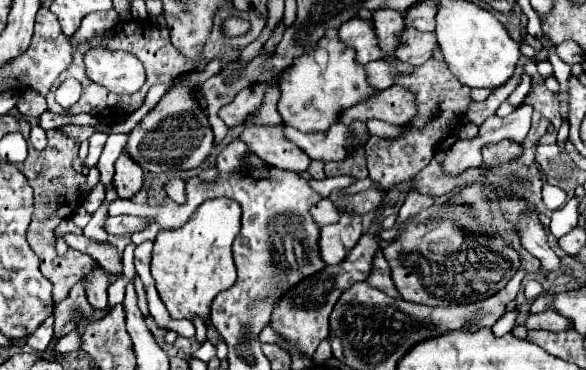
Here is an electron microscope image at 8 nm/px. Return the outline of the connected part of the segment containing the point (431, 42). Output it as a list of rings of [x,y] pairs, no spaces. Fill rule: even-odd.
[[[405,27],[401,33],[401,47],[397,49],[397,59],[411,65],[423,65],[431,57],[435,47],[435,33],[423,33],[413,27]]]

